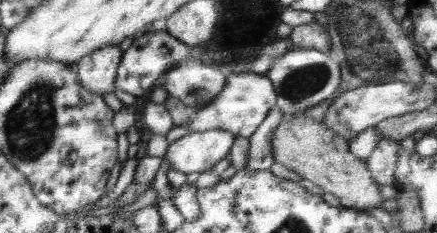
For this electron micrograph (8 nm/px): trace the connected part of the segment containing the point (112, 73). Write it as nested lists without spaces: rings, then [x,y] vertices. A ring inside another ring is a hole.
[[[118,44],[102,46],[74,63],[77,75],[88,90],[96,94],[111,93],[116,88],[117,69],[124,53]]]

